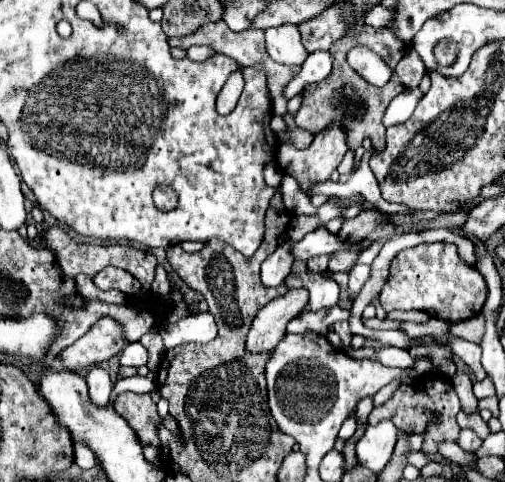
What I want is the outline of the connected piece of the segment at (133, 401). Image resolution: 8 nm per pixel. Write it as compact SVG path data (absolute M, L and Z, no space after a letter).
M120 393L114 399L114 409L130 423L130 427L136 431L140 443L144 445L144 455L150 463L158 463L158 427L168 427L176 437L180 435L178 423L168 415L162 419L156 411L156 403L152 401L150 393L138 395L138 393Z

